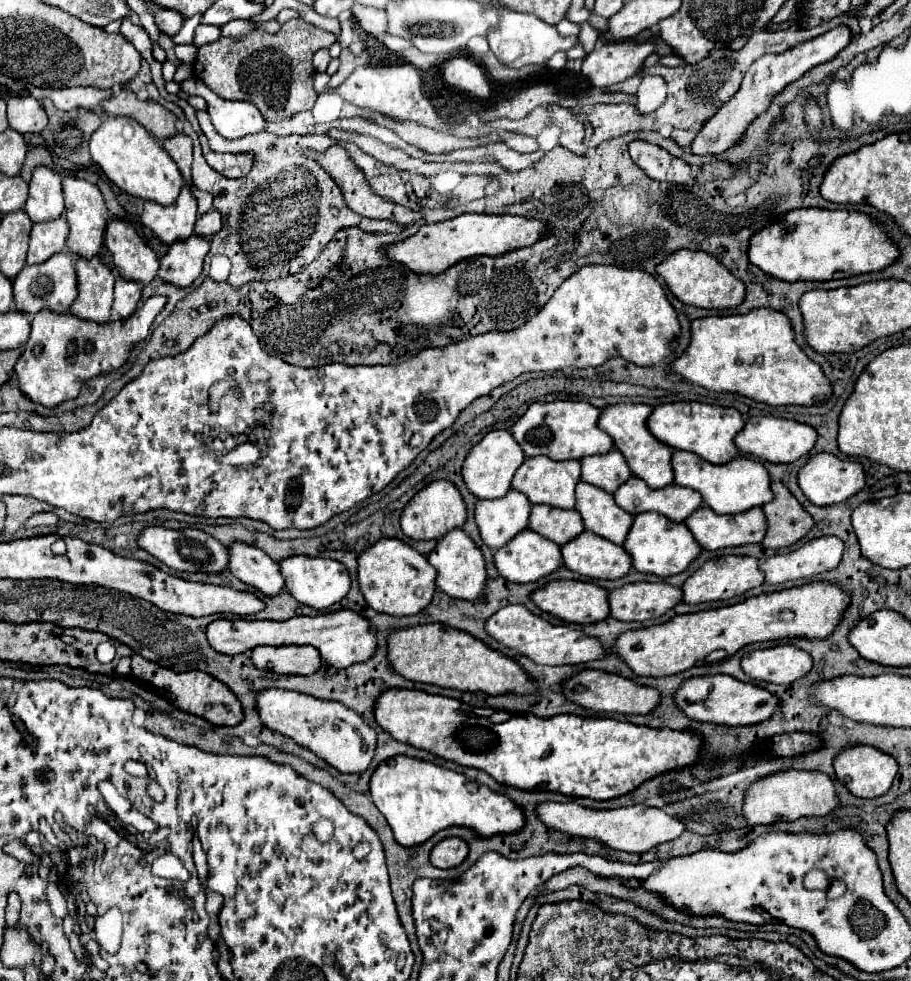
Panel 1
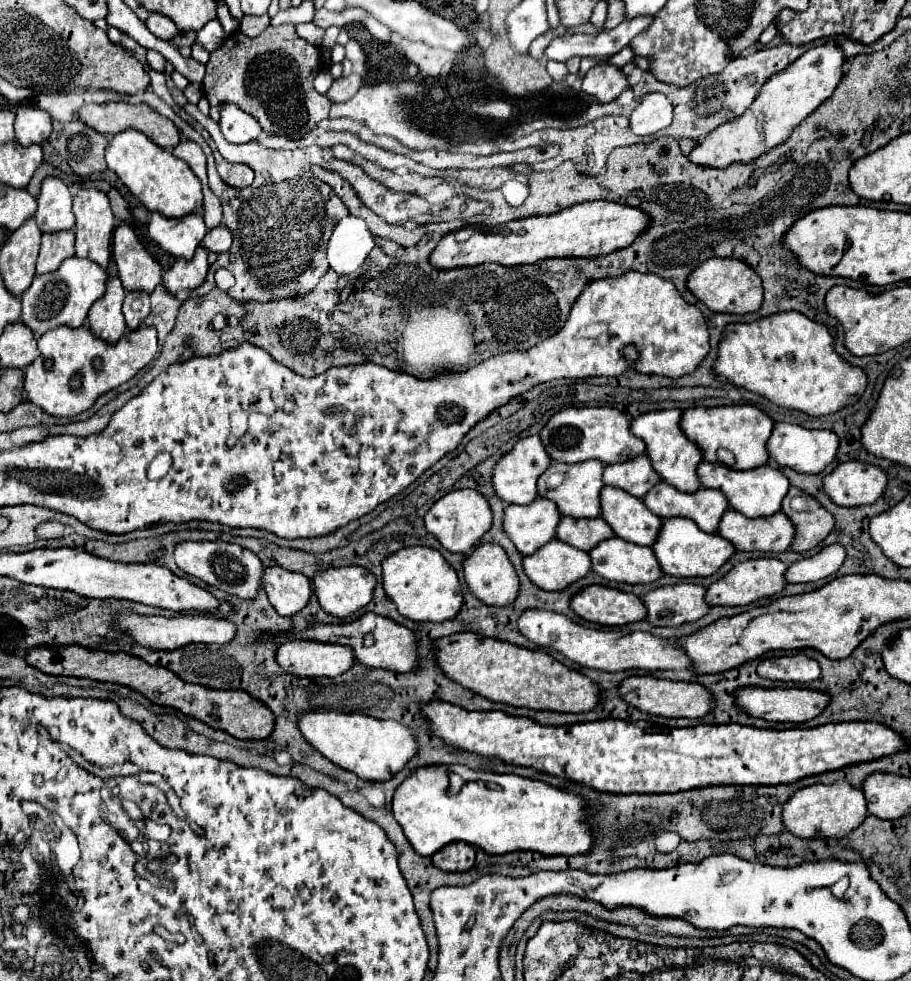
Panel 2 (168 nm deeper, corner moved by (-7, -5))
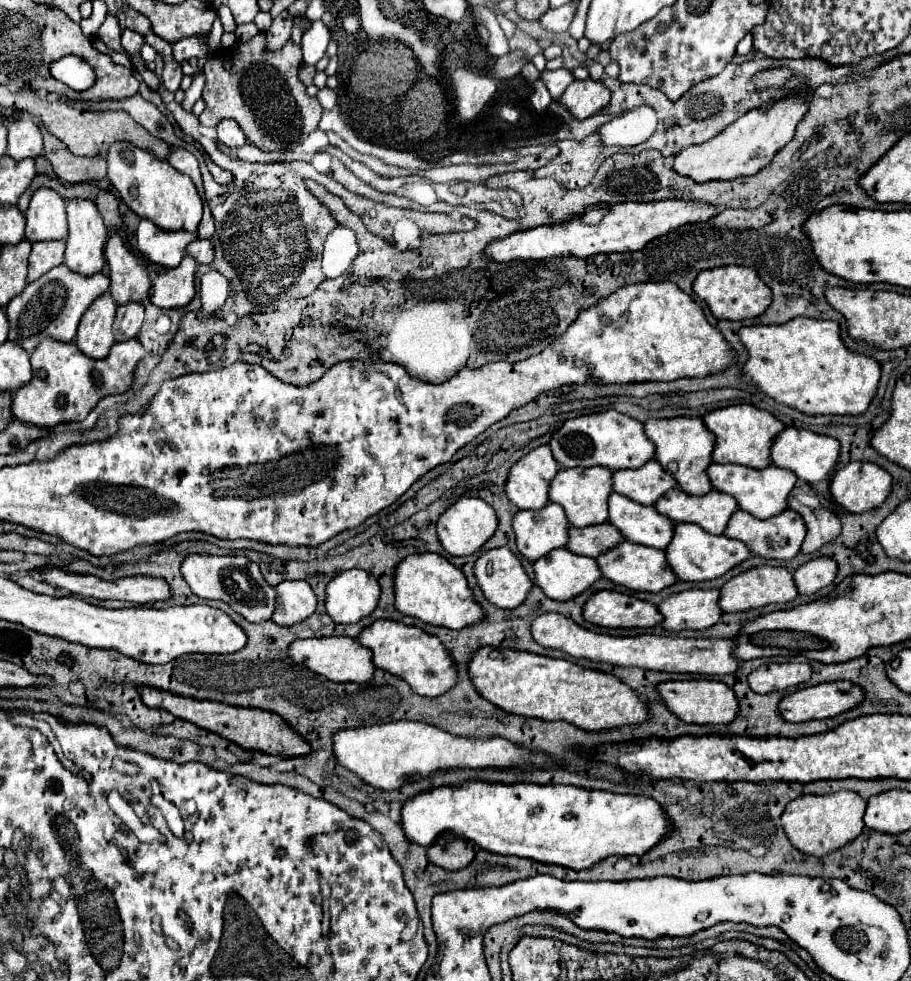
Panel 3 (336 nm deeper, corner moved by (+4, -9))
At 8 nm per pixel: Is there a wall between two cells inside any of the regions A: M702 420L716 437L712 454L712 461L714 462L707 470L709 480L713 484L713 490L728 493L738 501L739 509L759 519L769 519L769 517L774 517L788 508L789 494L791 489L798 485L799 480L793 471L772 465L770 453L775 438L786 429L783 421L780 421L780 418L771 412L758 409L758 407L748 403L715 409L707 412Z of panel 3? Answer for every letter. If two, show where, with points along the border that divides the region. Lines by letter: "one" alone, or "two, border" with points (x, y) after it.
A: two, border (714, 462), (733, 462), (754, 468), (763, 468), (769, 464), (771, 465)

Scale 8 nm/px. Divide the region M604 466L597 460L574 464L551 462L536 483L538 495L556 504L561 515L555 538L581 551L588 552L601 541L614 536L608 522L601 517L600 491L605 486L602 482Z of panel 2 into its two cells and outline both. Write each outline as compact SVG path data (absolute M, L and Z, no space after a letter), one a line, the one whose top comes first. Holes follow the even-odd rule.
M597 461L566 464L551 462L548 469L537 480L537 492L543 499L550 500L559 510L561 516L574 518L595 518L601 516L600 491L605 464Z
M561 516L555 530L556 539L586 552L613 536L614 532L601 516L595 518Z

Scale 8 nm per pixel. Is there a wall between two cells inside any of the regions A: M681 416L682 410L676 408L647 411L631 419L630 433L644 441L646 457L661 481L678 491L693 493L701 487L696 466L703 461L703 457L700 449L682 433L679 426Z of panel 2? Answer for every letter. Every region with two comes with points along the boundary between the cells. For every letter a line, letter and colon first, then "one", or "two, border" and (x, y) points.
A: one

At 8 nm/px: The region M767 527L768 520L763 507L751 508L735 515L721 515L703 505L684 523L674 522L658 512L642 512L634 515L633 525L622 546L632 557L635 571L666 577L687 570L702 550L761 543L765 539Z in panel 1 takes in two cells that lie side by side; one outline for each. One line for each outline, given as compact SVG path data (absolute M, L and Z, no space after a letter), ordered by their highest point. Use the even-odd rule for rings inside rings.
M703 505L700 511L695 511L684 521L691 533L704 550L719 550L720 548L744 546L745 544L761 543L765 539L768 520L763 507L751 508L749 511L735 515L721 515Z
M658 512L634 515L633 525L622 546L632 557L635 571L655 574L658 577L673 576L687 570L704 550L685 523L674 522Z

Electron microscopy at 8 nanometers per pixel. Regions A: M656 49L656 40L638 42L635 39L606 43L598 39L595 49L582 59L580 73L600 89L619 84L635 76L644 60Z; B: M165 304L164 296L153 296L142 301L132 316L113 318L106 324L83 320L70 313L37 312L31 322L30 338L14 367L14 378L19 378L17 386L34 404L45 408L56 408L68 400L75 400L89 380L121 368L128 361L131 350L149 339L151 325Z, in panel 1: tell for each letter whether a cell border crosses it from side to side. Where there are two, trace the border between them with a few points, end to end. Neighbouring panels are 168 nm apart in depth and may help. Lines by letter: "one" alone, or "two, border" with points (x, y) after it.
A: one
B: one

